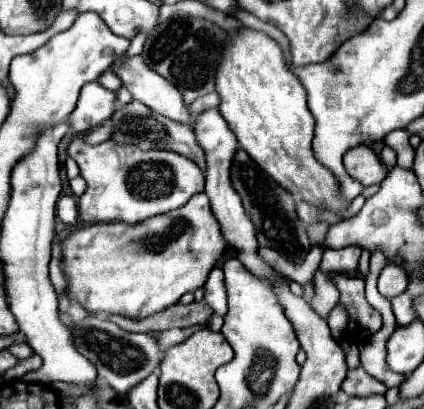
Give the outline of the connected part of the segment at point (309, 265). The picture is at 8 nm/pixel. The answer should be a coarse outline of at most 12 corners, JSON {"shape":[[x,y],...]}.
{"shape":[[312,246],[302,264],[284,260],[274,248],[260,248],[278,274],[298,284],[312,282],[320,264],[320,246]]}

